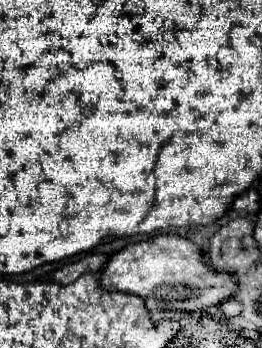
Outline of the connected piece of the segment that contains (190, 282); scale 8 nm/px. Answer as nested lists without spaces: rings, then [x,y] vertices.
[[[157,235],[147,241],[127,245],[113,255],[103,273],[101,283],[107,291],[123,291],[143,297],[149,309],[179,309],[197,311],[221,305],[237,293],[237,279],[233,273],[219,273],[203,261],[201,247],[179,235]]]

